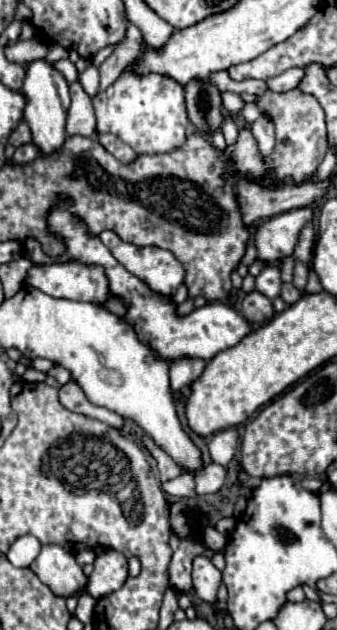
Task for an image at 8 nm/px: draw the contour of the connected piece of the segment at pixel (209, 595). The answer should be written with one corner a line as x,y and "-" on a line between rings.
196,557
194,559
194,571
192,571
192,585
194,593
208,603
216,601
216,591
222,581
222,573
212,565
208,557

